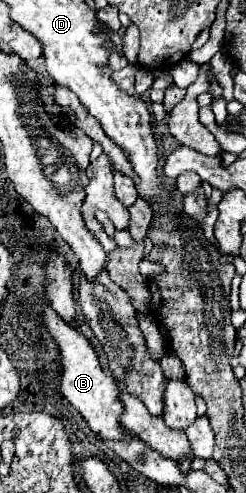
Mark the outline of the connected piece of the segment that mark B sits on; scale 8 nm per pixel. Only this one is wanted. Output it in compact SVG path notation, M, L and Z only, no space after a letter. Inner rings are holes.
M47 306L41 312L41 320L61 354L61 366L63 366L63 374L61 374L61 382L59 382L61 394L69 400L71 406L75 406L75 410L85 418L85 422L89 424L89 428L93 432L97 432L109 440L121 438L123 432L127 432L127 430L117 420L123 410L123 404L117 400L117 386L113 384L113 376L109 376L105 370L101 370L101 364L97 362L97 354L93 352L93 348L89 346L85 336L81 336L75 328L65 324L53 308Z

